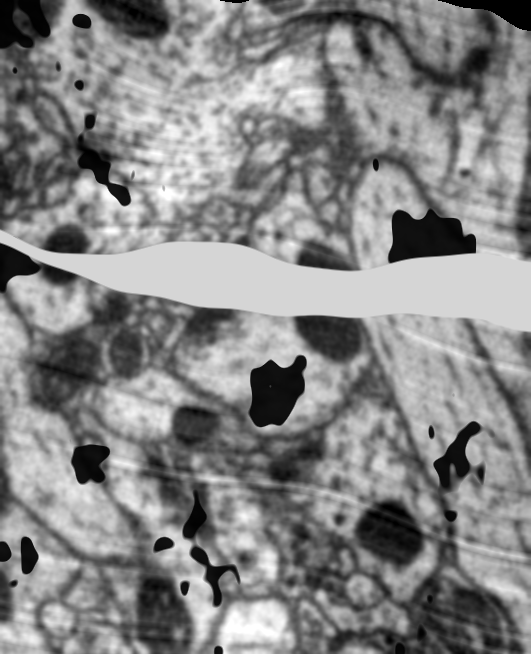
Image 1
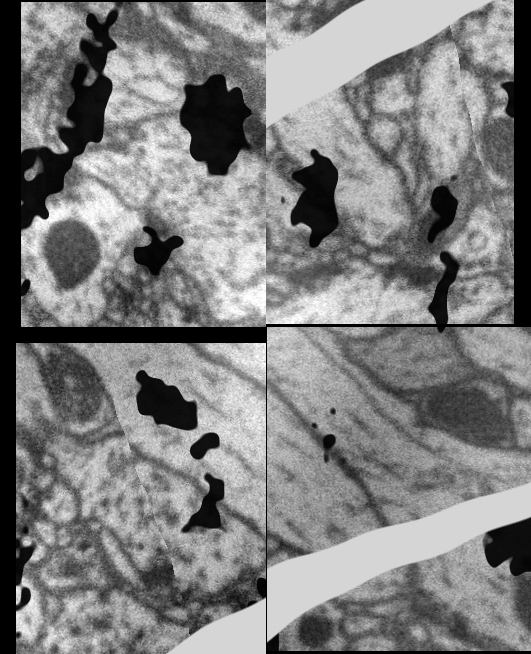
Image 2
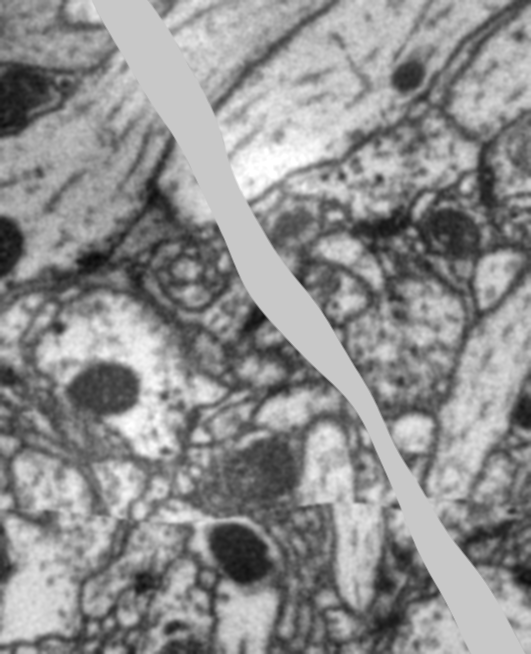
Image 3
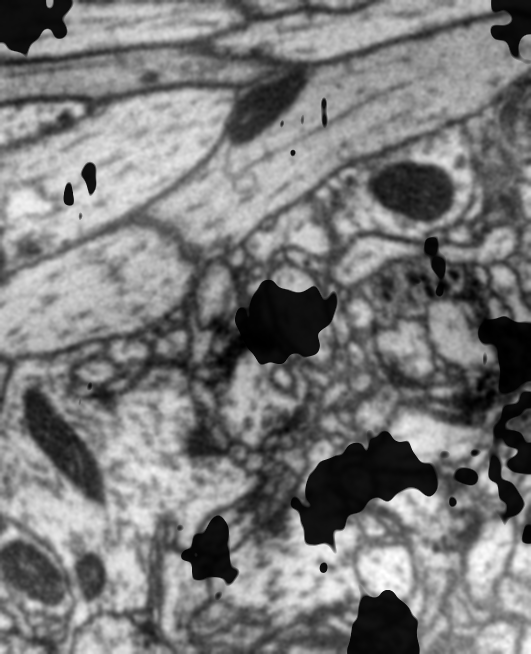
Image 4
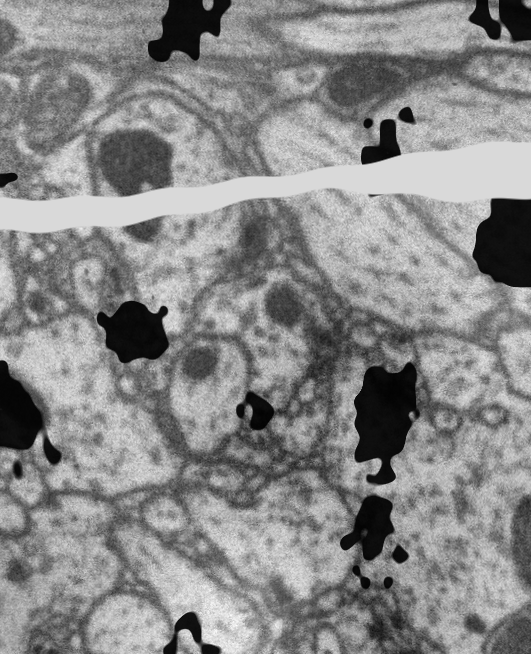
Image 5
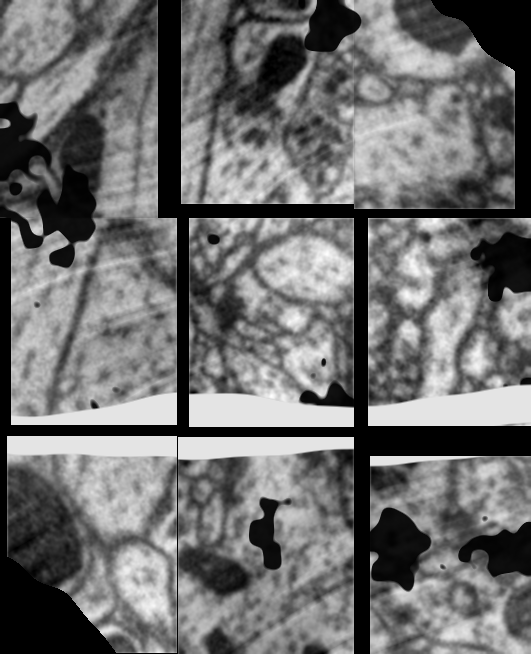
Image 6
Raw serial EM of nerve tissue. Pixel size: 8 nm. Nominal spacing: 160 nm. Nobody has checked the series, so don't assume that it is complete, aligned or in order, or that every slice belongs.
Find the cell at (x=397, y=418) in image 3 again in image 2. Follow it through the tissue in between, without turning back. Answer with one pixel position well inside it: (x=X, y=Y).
(x=384, y=134)

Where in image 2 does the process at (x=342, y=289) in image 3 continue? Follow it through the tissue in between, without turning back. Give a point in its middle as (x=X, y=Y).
(x=106, y=627)

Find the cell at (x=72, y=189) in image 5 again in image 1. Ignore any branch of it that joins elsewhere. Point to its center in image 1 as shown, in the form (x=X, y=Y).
(x=361, y=589)

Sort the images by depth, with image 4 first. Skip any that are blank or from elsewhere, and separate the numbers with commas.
4, 6, 5, 1, 2, 3

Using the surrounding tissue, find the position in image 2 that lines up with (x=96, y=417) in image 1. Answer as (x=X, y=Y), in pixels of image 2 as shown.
(x=430, y=141)

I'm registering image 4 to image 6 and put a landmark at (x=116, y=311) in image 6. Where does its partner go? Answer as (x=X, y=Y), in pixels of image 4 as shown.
(x=156, y=234)

